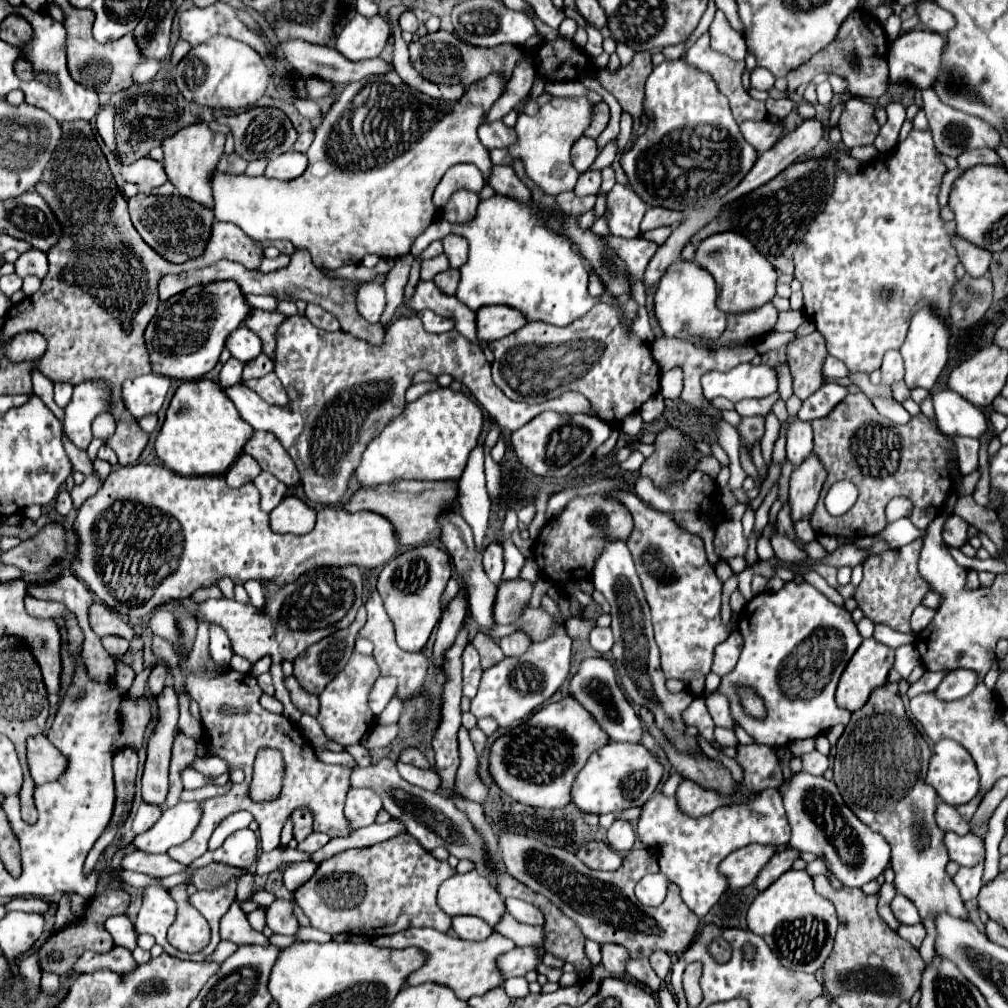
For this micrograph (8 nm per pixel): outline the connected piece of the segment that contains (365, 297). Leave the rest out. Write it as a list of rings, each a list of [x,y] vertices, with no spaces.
[[[359,283],[357,285],[357,295],[355,295],[355,305],[359,315],[369,321],[377,323],[383,309],[385,309],[385,289],[379,283]]]

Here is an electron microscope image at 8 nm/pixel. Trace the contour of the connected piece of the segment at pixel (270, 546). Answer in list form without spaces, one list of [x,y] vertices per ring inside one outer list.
[[[143,463],[113,469],[101,489],[91,495],[77,513],[73,523],[77,557],[71,561],[71,573],[77,579],[81,577],[103,603],[127,617],[139,619],[159,605],[181,601],[197,589],[215,585],[221,577],[229,577],[239,585],[255,579],[285,587],[317,567],[357,565],[359,569],[373,569],[397,555],[397,539],[391,523],[373,511],[349,513],[341,505],[321,505],[317,525],[311,533],[275,533],[269,525],[269,515],[261,513],[257,507],[257,495],[259,491],[253,483],[231,489],[225,475],[181,477],[165,469],[165,465]]]

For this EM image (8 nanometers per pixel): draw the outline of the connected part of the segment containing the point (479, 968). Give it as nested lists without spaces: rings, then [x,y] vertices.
[[[407,929],[389,937],[377,937],[373,939],[373,945],[377,947],[387,947],[387,949],[407,949],[407,947],[417,947],[421,949],[427,959],[425,963],[413,971],[407,977],[407,985],[423,985],[423,983],[437,983],[437,985],[445,985],[449,989],[455,991],[455,995],[463,1001],[467,1001],[473,995],[481,995],[487,993],[493,987],[503,985],[501,981],[501,973],[497,973],[497,965],[495,965],[495,957],[499,957],[501,953],[507,953],[515,947],[515,943],[499,933],[493,933],[487,941],[465,941],[453,935],[445,935],[445,933],[437,933],[435,929]]]

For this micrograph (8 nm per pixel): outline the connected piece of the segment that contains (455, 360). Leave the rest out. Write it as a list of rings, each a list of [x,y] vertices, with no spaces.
[[[299,315],[289,317],[277,331],[277,359],[275,359],[275,373],[279,379],[283,379],[283,387],[291,399],[289,405],[287,407],[273,407],[273,405],[265,403],[255,391],[247,389],[241,383],[225,387],[223,391],[235,403],[235,407],[245,423],[249,423],[253,429],[271,431],[281,441],[281,445],[287,449],[287,453],[291,455],[291,459],[295,461],[295,465],[301,473],[303,489],[305,489],[305,495],[309,501],[339,503],[345,497],[347,483],[349,483],[353,471],[357,469],[357,465],[361,463],[361,455],[367,449],[369,441],[373,437],[377,437],[381,433],[381,429],[405,409],[405,391],[411,385],[411,379],[417,371],[429,371],[433,375],[447,373],[453,379],[461,381],[465,387],[469,387],[469,391],[481,403],[481,407],[487,409],[489,415],[495,417],[495,421],[503,429],[509,429],[509,431],[515,431],[521,425],[529,423],[535,415],[539,415],[545,409],[551,409],[557,413],[567,413],[567,415],[585,413],[589,409],[589,403],[579,393],[563,393],[561,397],[555,397],[553,401],[545,401],[541,405],[521,405],[521,403],[509,401],[501,393],[501,389],[497,389],[497,385],[493,383],[491,363],[487,363],[483,349],[479,345],[467,341],[455,329],[449,333],[439,333],[439,335],[427,333],[417,315],[395,319],[387,327],[385,345],[381,345],[381,347],[359,341],[351,335],[345,335],[343,331],[335,331],[335,333],[321,331],[307,317],[299,317]]]

